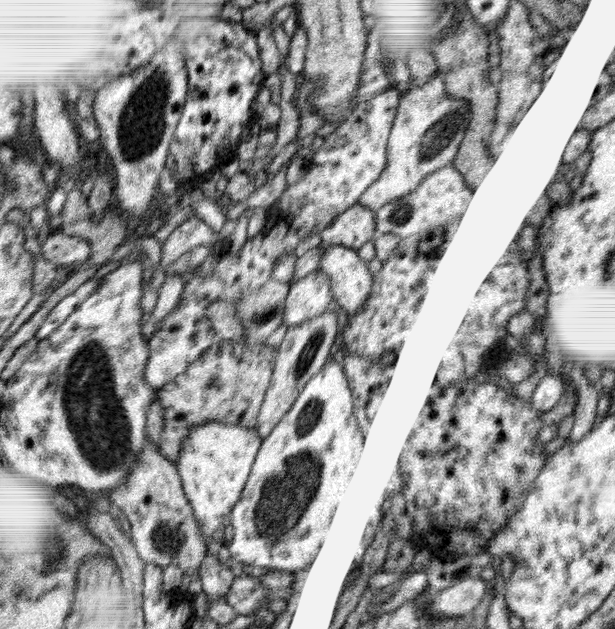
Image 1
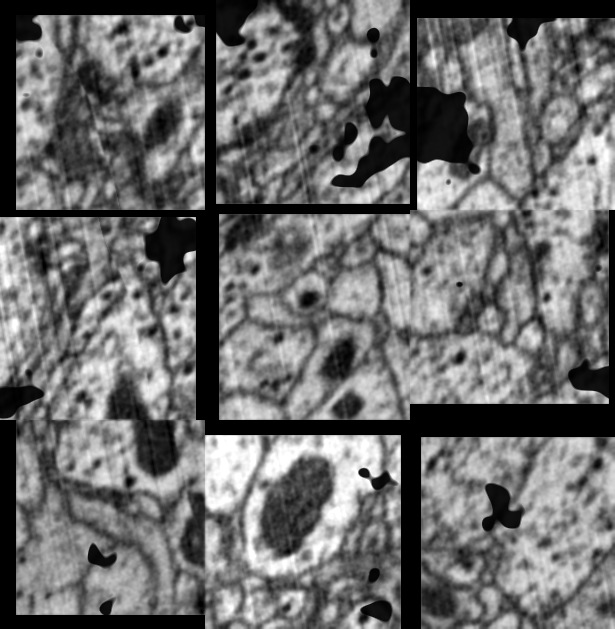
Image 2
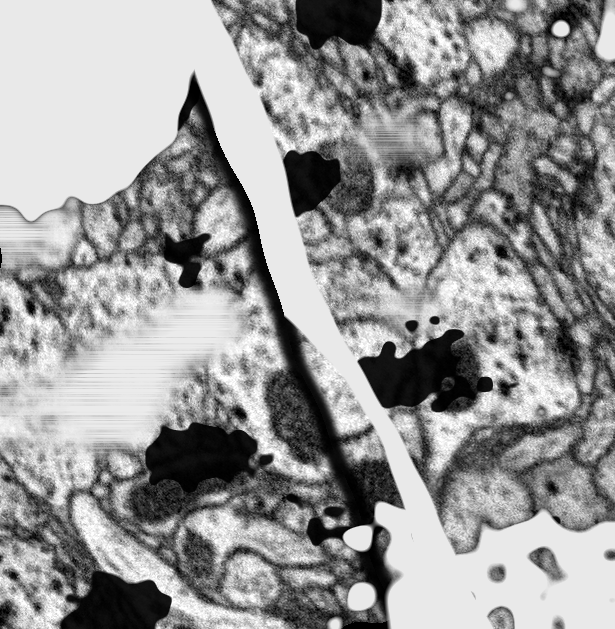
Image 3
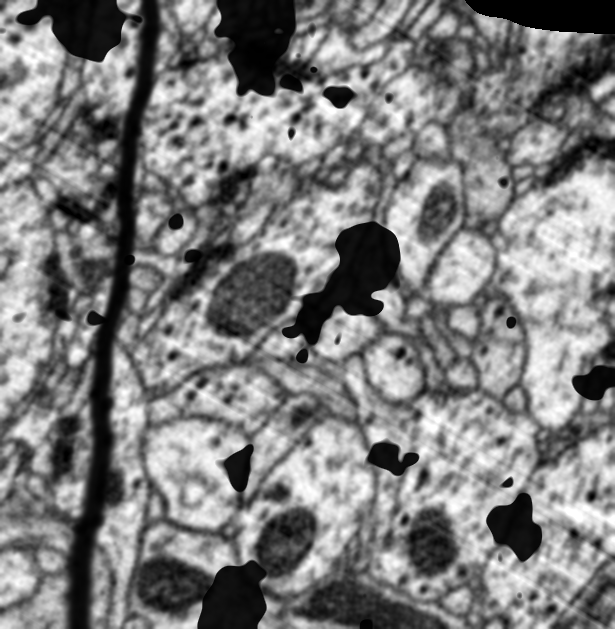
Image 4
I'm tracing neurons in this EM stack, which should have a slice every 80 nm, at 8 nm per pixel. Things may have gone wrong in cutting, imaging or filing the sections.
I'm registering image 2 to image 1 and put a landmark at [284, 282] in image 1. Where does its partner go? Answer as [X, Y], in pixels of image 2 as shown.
[317, 272]

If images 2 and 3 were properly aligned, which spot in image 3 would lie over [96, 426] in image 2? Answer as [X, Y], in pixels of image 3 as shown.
[535, 365]

